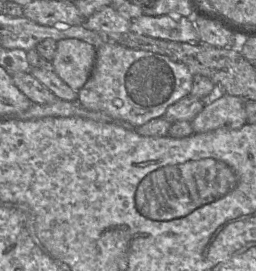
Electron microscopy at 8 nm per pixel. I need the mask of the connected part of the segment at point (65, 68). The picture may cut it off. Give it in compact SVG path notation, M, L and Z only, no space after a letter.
M68 38L57 41L51 61L53 71L78 92L89 79L96 61L96 47L85 41Z

